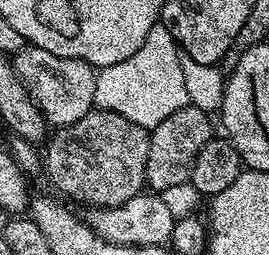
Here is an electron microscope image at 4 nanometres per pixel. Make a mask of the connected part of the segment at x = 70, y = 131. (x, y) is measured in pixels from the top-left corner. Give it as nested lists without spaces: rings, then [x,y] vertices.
[[[93,109],[86,113],[86,117],[71,123],[69,127],[59,128],[55,134],[53,139],[51,136],[47,140],[48,156],[46,154],[43,156],[42,167],[43,170],[48,170],[49,181],[58,190],[65,191],[66,194],[73,195],[84,203],[92,203],[88,205],[96,209],[117,207],[145,190],[146,153],[150,153],[149,128],[134,125],[134,121],[113,111]]]

